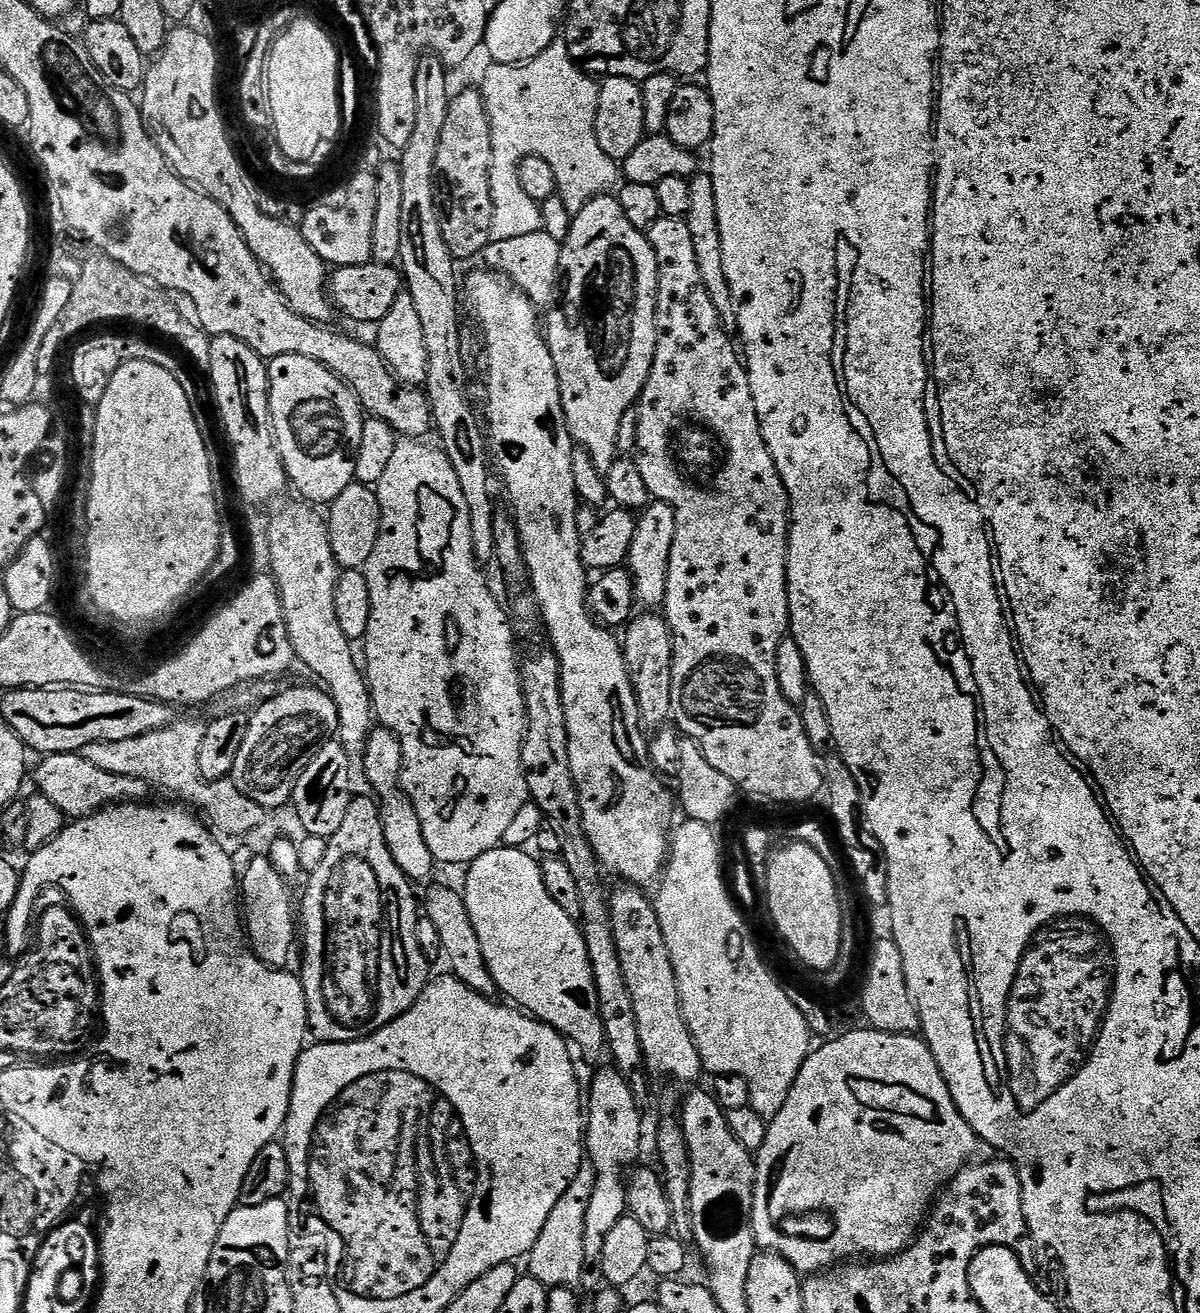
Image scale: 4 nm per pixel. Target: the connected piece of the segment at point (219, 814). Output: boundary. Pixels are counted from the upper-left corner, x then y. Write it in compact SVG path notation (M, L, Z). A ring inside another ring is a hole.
M176 718L165 728L147 732L136 738L103 740L91 744L82 750L82 755L99 769L106 770L108 774L144 779L153 789L165 788L166 791L176 795L173 797L183 798L193 809L203 813L226 835L244 836L247 832L263 826L266 809L258 806L258 802L246 798L246 794L242 794L242 790L238 790L238 786L230 778L211 782L206 782L202 778L198 770L198 750L202 738L206 738L207 729L208 724L205 721Z

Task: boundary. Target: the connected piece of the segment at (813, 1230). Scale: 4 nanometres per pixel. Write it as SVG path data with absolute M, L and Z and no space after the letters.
M863 1026L857 1032L848 1032L845 1036L829 1039L829 1044L824 1044L809 1052L806 1062L802 1066L802 1070L798 1070L798 1078L794 1082L794 1086L790 1090L790 1094L786 1098L786 1106L782 1106L782 1110L778 1110L776 1116L768 1120L768 1133L766 1134L766 1142L762 1142L762 1150L755 1153L756 1161L756 1193L754 1194L754 1210L752 1211L752 1225L756 1231L756 1242L761 1249L776 1252L779 1256L783 1256L785 1260L792 1263L793 1268L801 1274L819 1274L835 1265L837 1262L847 1261L849 1258L887 1258L896 1256L899 1252L904 1251L909 1244L915 1241L918 1233L921 1231L922 1225L925 1223L926 1217L929 1215L930 1209L933 1207L934 1201L939 1197L942 1189L951 1181L952 1177L958 1173L973 1159L972 1156L979 1148L982 1148L982 1141L977 1136L976 1131L972 1129L966 1122L966 1118L962 1118L962 1114L958 1110L958 1106L954 1102L954 1098L950 1094L950 1090L946 1086L946 1082L940 1073L938 1062L934 1058L934 1054L928 1045L924 1043L919 1035L899 1036L893 1032L878 1032L871 1026Z

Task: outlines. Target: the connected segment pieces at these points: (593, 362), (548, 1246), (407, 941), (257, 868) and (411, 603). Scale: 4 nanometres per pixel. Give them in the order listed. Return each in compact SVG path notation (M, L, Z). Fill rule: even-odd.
M605 194L595 196L586 206L582 206L580 212L575 213L570 226L570 234L563 240L560 246L560 275L562 277L562 295L558 303L551 309L548 320L546 316L546 339L548 349L554 358L554 370L558 370L558 386L562 394L562 410L566 414L566 426L570 430L573 441L579 447L585 448L598 470L607 473L610 466L614 466L618 455L618 426L622 423L622 417L626 410L630 410L639 401L642 390L650 378L650 370L654 362L654 350L656 349L656 299L660 293L660 263L656 261L656 251L645 233L638 231L622 214L622 206L615 195Z
M588 1162L578 1170L578 1174L568 1183L566 1194L558 1198L558 1206L550 1210L550 1218L546 1218L546 1226L542 1226L542 1234L538 1234L538 1242L534 1242L532 1251L526 1257L527 1275L542 1282L549 1290L567 1288L580 1283L583 1264L583 1231L586 1225L587 1207L590 1206L591 1195L595 1190L596 1171Z
M353 795L342 826L338 826L336 833L328 837L328 848L332 851L332 856L348 856L348 860L344 860L344 864L340 864L340 868L336 868L336 876L332 876L332 892L328 892L328 920L332 920L332 980L328 980L328 1008L308 1008L308 1027L311 1035L316 1036L317 1041L326 1044L361 1040L363 1036L374 1035L389 1022L396 1020L403 1012L410 1010L410 1006L414 1006L414 1002L430 982L430 975L428 976L430 961L424 955L422 946L418 946L418 934L416 933L418 913L416 913L416 896L412 893L414 884L405 876L398 866L398 862L394 862L394 858L390 854L390 846L386 846L386 834L382 826L379 803L371 795L368 796Z
M268 854L256 856L238 876L238 891L242 901L242 919L252 952L271 968L289 967L292 947L298 944L298 904L292 901L289 881L276 869Z
M404 438L394 450L394 458L382 474L374 491L380 503L380 533L378 546L374 546L374 554L365 562L362 569L366 582L370 586L370 626L366 626L366 634L362 641L362 664L368 677L368 689L372 691L374 716L383 727L389 728L400 740L404 769L400 772L400 787L403 788L414 810L418 810L418 818L422 822L422 834L426 834L426 846L430 846L430 854L437 865L461 864L467 866L482 854L501 847L504 843L506 829L518 815L518 810L529 803L528 783L524 777L522 762L522 746L524 745L524 729L528 727L526 702L524 701L524 682L522 668L516 664L517 633L509 613L496 601L484 572L479 568L478 553L472 535L470 522L470 506L466 506L466 494L462 494L462 486L458 486L458 474L454 474L454 466L444 449L435 443L424 444L420 438Z

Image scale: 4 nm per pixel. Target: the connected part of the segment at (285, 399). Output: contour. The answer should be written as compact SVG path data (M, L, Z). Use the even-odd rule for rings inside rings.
M282 354L267 361L268 408L272 412L272 431L276 433L276 446L288 475L291 487L301 492L303 499L313 506L331 505L332 501L354 483L358 446L362 446L362 426L365 413L355 392L334 375L326 366L298 354Z

